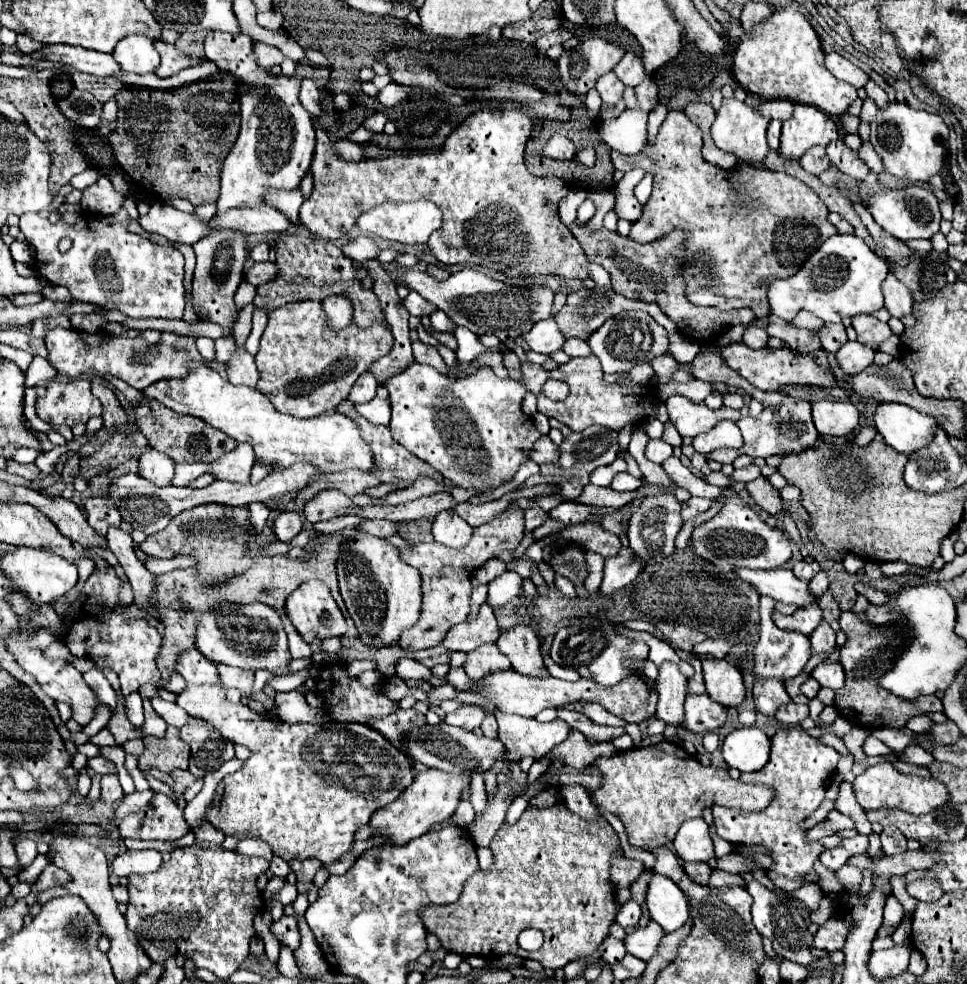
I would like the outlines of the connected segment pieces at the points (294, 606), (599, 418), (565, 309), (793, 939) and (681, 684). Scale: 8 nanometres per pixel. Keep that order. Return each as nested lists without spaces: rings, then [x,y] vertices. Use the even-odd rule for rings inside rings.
[[[320,580],[300,584],[286,600],[286,614],[306,642],[342,636],[346,632],[344,616],[328,592],[328,586]]]
[[[586,356],[586,358],[572,358],[568,364],[558,366],[556,370],[544,370],[540,364],[532,364],[532,362],[524,362],[522,364],[522,386],[536,394],[538,398],[538,412],[546,414],[546,416],[554,416],[556,420],[560,420],[562,424],[566,424],[568,428],[572,428],[574,432],[584,430],[590,424],[600,424],[604,428],[610,430],[622,430],[624,426],[640,426],[648,414],[646,410],[652,408],[658,400],[654,400],[654,396],[650,394],[652,390],[648,386],[634,386],[634,384],[610,384],[604,380],[604,372],[600,368],[600,360],[596,360],[596,356]],[[550,378],[556,380],[564,380],[570,386],[570,394],[564,402],[554,402],[550,398],[544,398],[542,392],[542,384]]]
[[[596,286],[594,290],[588,290],[588,288],[582,288],[578,292],[574,292],[568,300],[566,300],[566,306],[562,306],[560,314],[554,316],[554,320],[558,322],[562,334],[566,338],[582,338],[582,340],[588,340],[588,336],[598,328],[598,324],[602,324],[606,318],[612,318],[619,314],[628,311],[646,310],[650,312],[654,318],[658,318],[658,322],[668,330],[668,332],[676,332],[676,324],[664,316],[660,312],[660,308],[656,304],[644,304],[644,302],[638,302],[638,300],[632,300],[626,298],[626,296],[620,296],[618,292],[614,290],[608,290],[608,288],[602,288],[602,286]]]
[[[752,880],[746,884],[748,894],[752,896],[754,904],[752,904],[752,920],[756,930],[772,940],[774,952],[786,960],[792,960],[796,964],[808,966],[810,962],[814,962],[816,958],[810,954],[810,946],[812,946],[812,934],[806,928],[806,922],[802,918],[802,914],[798,912],[798,908],[788,900],[788,898],[780,898],[776,892],[768,890],[766,886],[762,886],[760,882]]]
[[[664,662],[658,666],[658,708],[656,716],[666,722],[680,726],[684,720],[684,700],[688,696],[688,678],[680,672],[680,668],[674,662]]]

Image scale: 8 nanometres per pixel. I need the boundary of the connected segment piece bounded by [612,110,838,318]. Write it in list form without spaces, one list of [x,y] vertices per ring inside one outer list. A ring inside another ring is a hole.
[[[670,110],[658,136],[654,140],[648,140],[646,146],[644,146],[644,152],[640,152],[640,156],[624,156],[616,150],[612,150],[612,164],[614,168],[618,170],[624,170],[628,172],[628,168],[634,168],[634,166],[640,166],[644,168],[646,172],[654,172],[654,188],[652,188],[652,196],[650,200],[644,204],[644,212],[640,216],[640,220],[636,220],[632,224],[632,230],[628,234],[628,238],[636,240],[636,242],[654,242],[658,240],[662,234],[668,234],[670,230],[674,228],[684,228],[684,236],[686,236],[686,268],[684,268],[684,280],[686,280],[686,296],[690,302],[698,304],[698,306],[716,306],[716,308],[722,308],[722,310],[740,310],[740,308],[750,308],[756,318],[766,318],[770,314],[770,306],[768,306],[768,298],[766,298],[766,292],[768,292],[768,284],[772,280],[778,280],[778,278],[788,278],[788,276],[794,276],[798,272],[798,268],[830,238],[834,236],[838,230],[828,222],[828,208],[824,206],[824,202],[816,196],[816,192],[806,186],[802,180],[798,178],[792,178],[790,174],[786,172],[772,172],[772,170],[760,170],[760,168],[754,168],[754,166],[748,166],[744,162],[740,162],[734,170],[720,170],[712,164],[708,164],[704,158],[702,158],[702,134],[700,134],[700,128],[696,124],[692,124],[684,112],[678,112],[678,110]]]

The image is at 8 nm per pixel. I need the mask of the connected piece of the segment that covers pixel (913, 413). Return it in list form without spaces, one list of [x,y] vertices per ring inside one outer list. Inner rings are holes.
[[[878,404],[874,414],[876,430],[896,452],[910,456],[932,442],[938,422],[932,416],[926,416],[906,404]]]

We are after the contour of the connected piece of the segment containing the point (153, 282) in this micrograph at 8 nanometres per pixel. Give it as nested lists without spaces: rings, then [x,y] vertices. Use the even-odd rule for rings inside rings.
[[[120,208],[108,220],[84,212],[78,216],[76,224],[66,224],[62,220],[50,222],[36,212],[26,212],[20,216],[20,230],[26,236],[26,242],[36,250],[36,272],[52,284],[66,286],[74,300],[120,310],[130,318],[182,318],[182,252],[170,246],[152,244],[148,238],[130,232],[130,220],[126,208]],[[66,236],[72,240],[72,248],[70,252],[60,254],[58,242]]]

